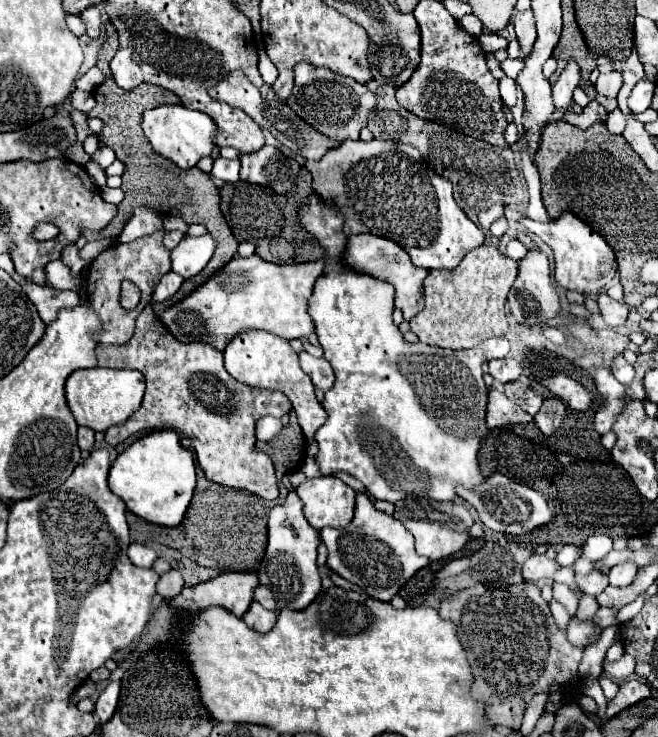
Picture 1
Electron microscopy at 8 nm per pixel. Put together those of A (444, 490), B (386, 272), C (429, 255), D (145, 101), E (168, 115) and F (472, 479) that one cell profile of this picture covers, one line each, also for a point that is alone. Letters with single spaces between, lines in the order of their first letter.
A F
B
C
D
E

